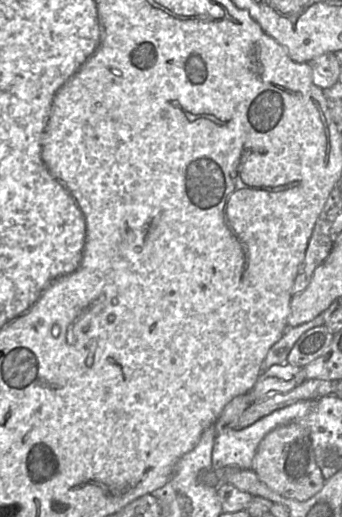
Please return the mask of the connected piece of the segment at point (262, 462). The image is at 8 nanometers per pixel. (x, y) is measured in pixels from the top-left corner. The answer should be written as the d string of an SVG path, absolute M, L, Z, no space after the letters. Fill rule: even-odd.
M297 422L279 426L265 435L257 447L252 469L268 488L297 501L310 499L325 483L315 461L308 429Z

